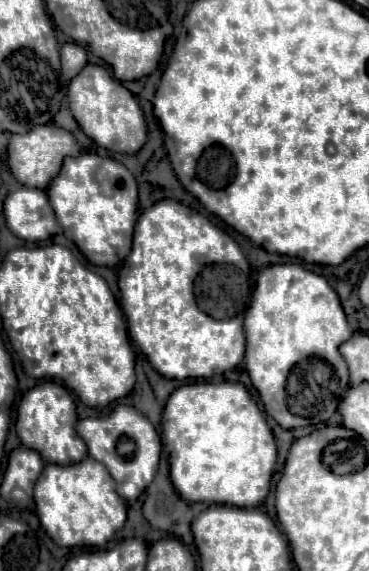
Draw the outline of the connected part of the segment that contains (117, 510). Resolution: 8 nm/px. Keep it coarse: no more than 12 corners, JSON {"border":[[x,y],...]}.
{"border":[[91,456],[47,464],[33,498],[59,546],[103,546],[127,520]]}

